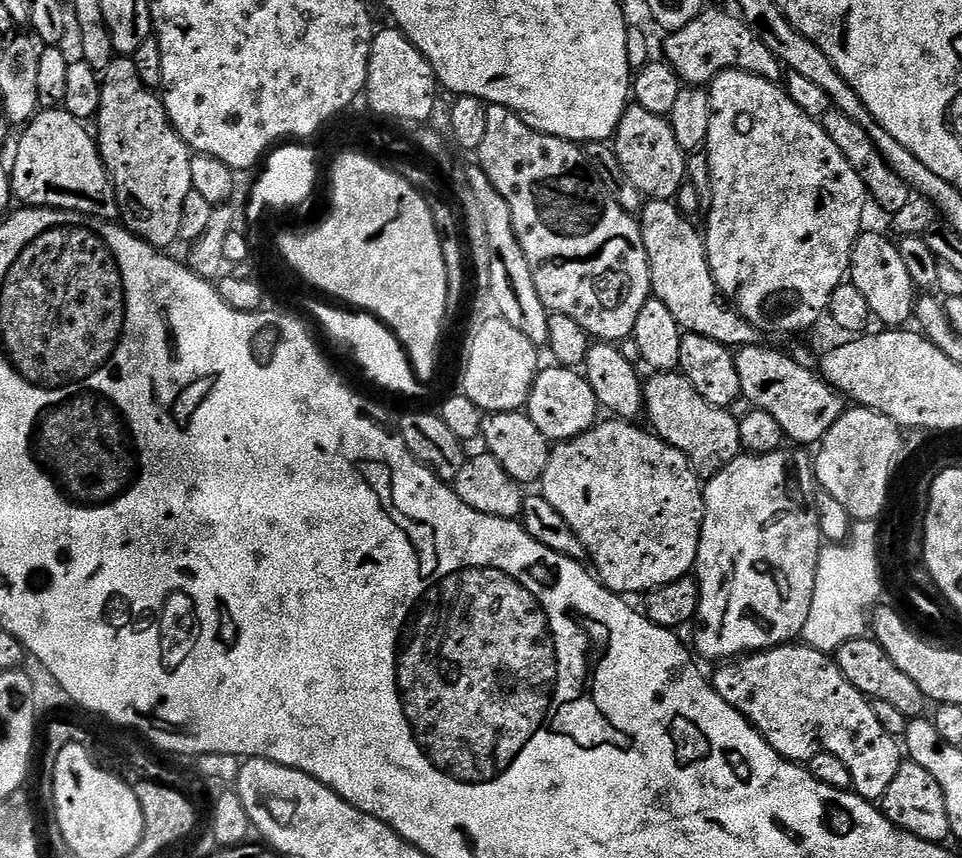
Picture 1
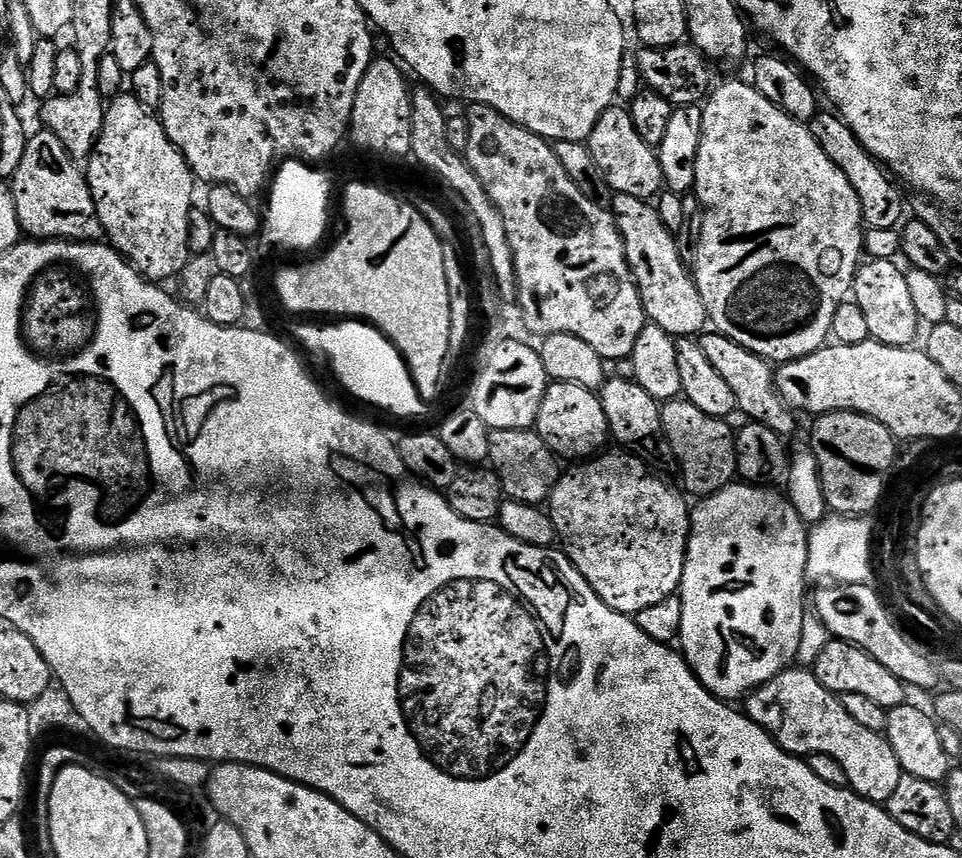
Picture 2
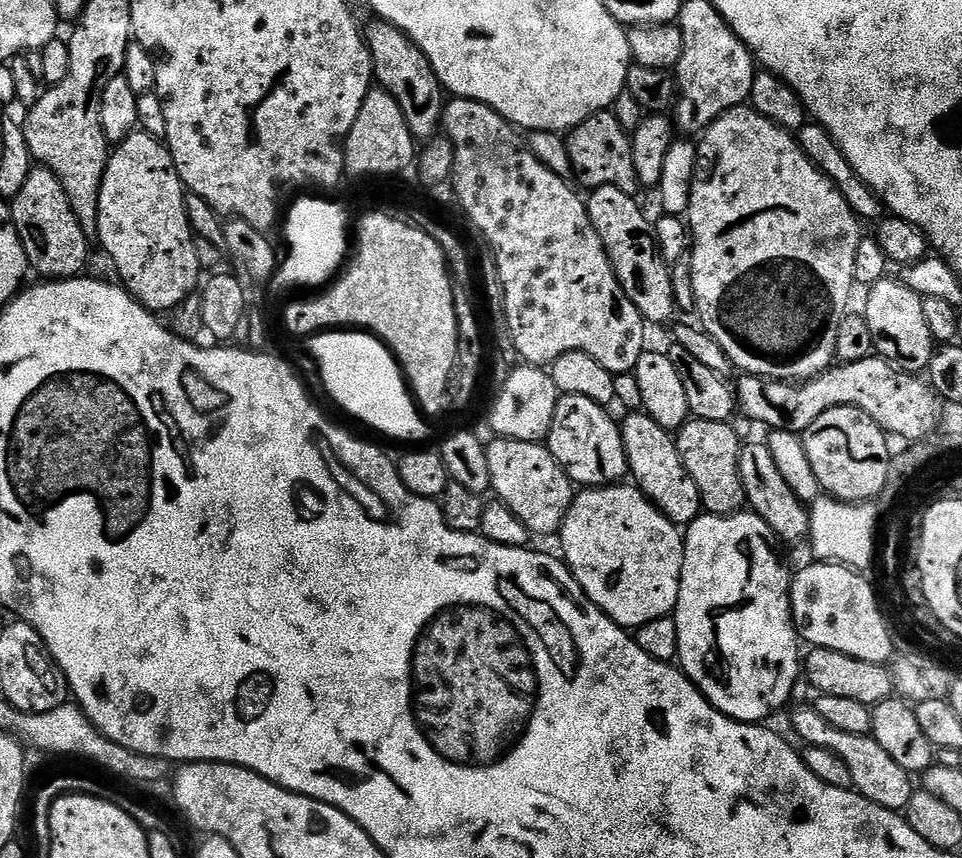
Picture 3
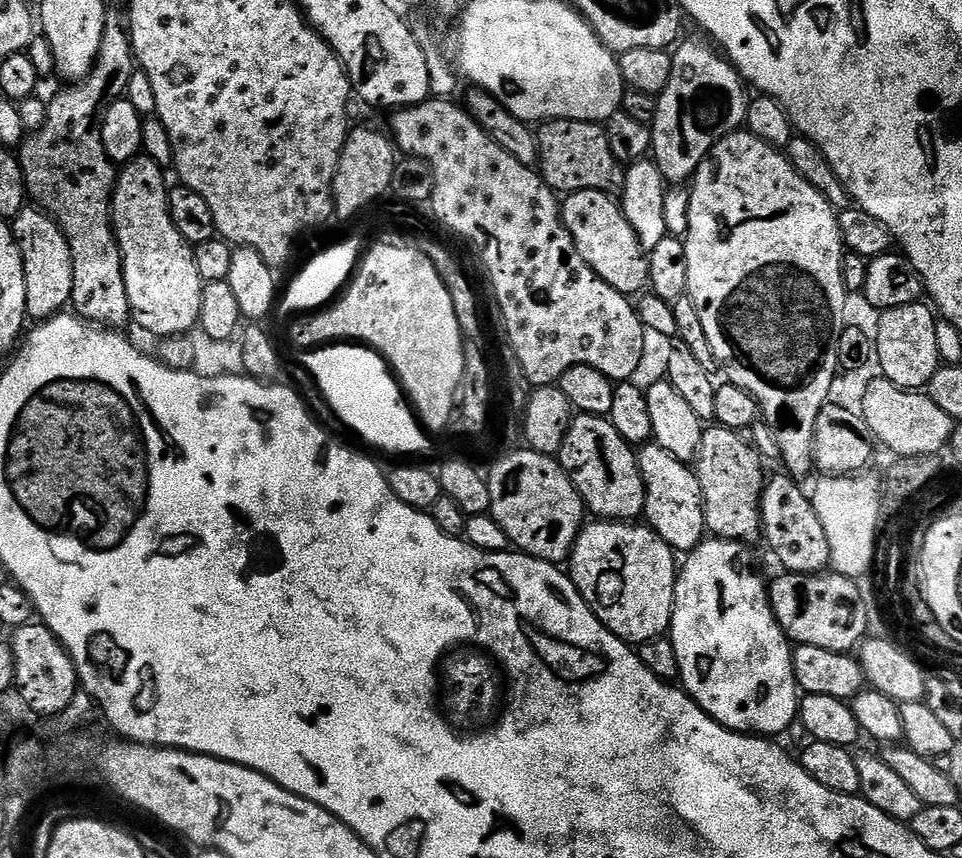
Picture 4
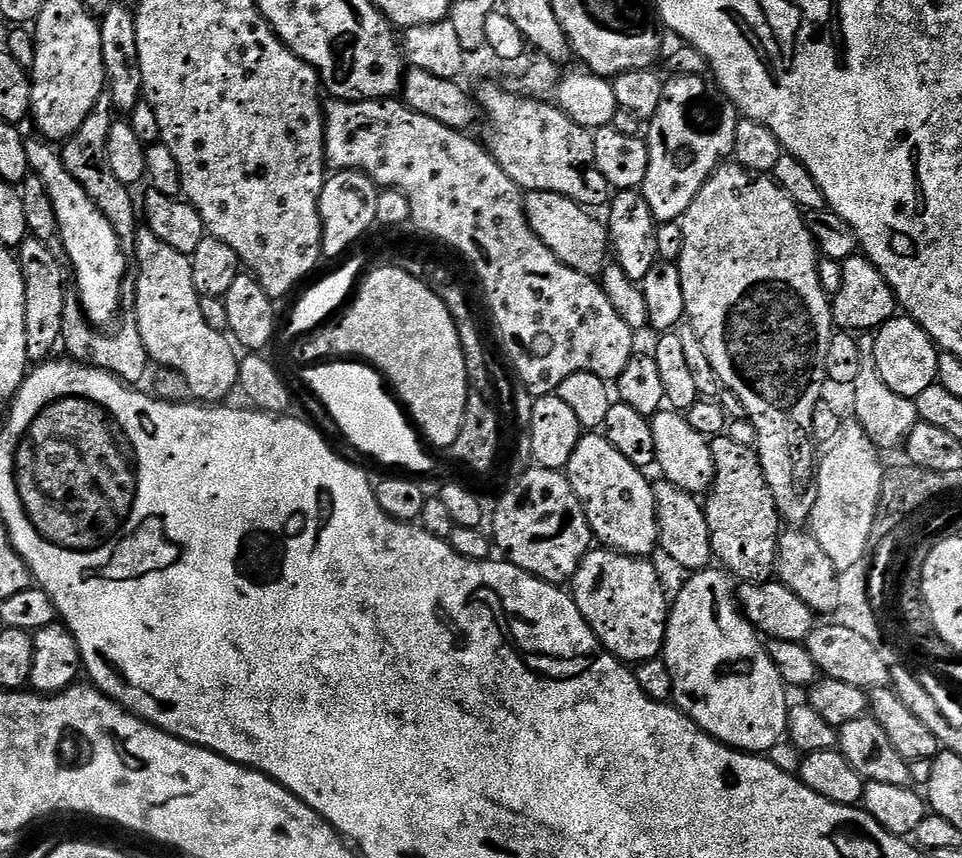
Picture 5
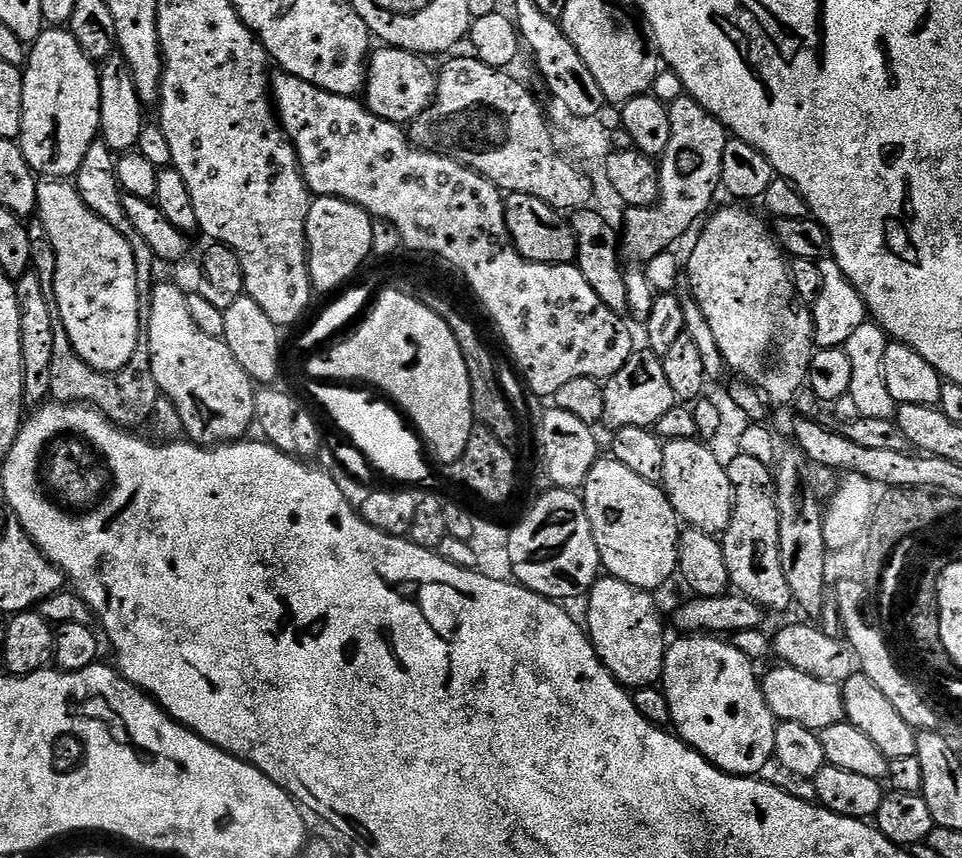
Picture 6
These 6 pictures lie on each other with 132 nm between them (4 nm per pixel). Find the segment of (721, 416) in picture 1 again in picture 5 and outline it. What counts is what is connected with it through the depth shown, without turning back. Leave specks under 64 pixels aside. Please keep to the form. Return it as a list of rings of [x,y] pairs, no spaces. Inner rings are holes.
[[[728,434],[715,437],[711,445],[716,478],[704,513],[712,531],[712,555],[737,581],[771,581],[780,555],[782,521],[774,494],[770,494],[770,482],[762,474],[762,462],[755,447],[736,442]]]

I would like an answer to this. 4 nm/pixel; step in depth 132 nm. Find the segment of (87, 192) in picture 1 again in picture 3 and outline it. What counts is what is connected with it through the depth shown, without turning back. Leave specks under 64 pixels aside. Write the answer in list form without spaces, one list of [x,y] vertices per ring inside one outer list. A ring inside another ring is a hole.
[[[33,167],[26,178],[26,186],[22,186],[22,190],[18,190],[18,194],[12,197],[10,211],[12,224],[22,242],[22,250],[26,250],[29,269],[40,275],[37,277],[65,280],[85,271],[90,237],[82,230],[70,206],[70,198],[66,198],[62,182],[49,168]]]

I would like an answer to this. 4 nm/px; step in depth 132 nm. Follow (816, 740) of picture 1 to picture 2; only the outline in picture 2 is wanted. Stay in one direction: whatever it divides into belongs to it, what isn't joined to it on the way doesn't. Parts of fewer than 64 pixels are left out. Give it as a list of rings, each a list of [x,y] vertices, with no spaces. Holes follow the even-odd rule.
[[[801,666],[786,668],[773,680],[747,697],[746,714],[765,728],[780,747],[794,756],[829,756],[846,770],[848,787],[866,800],[883,805],[894,794],[902,775],[898,754],[890,746],[887,735],[866,730],[850,718],[843,699],[831,692],[817,678],[815,671]]]

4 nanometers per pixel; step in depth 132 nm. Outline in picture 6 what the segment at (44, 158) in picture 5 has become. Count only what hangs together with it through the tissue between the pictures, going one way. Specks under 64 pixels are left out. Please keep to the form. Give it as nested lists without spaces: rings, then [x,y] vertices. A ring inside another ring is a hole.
[[[44,178],[37,186],[37,206],[35,215],[38,223],[48,235],[52,246],[56,273],[50,280],[50,292],[54,297],[54,308],[58,318],[70,338],[70,346],[82,362],[86,362],[99,372],[122,370],[134,358],[134,350],[139,340],[139,296],[138,276],[135,266],[135,252],[129,237],[123,236],[110,222],[103,220],[80,197],[75,183],[64,178]]]

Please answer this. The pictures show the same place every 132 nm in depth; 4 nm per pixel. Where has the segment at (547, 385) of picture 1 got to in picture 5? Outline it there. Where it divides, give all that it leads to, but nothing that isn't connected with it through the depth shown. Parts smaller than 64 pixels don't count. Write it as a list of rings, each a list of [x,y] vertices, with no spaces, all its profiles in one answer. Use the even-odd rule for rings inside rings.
[[[602,434],[581,435],[578,446],[570,458],[566,469],[566,475],[576,497],[584,505],[584,513],[588,519],[588,525],[592,528],[593,537],[603,547],[611,548],[613,552],[621,552],[627,556],[641,558],[651,557],[652,551],[657,551],[660,543],[660,519],[656,509],[656,499],[652,489],[653,481],[647,480],[645,473],[634,466],[634,462],[614,450],[610,442]]]

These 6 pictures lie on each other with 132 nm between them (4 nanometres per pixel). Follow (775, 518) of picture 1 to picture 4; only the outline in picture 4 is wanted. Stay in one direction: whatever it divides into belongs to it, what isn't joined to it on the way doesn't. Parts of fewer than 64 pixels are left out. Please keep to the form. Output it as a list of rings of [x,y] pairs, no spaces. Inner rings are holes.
[[[719,538],[705,539],[704,543],[697,546],[694,551],[687,553],[688,560],[679,565],[676,577],[676,597],[674,598],[674,610],[672,611],[672,626],[670,629],[670,639],[674,646],[674,654],[678,654],[678,670],[680,671],[679,683],[685,692],[691,696],[710,718],[714,718],[724,728],[729,728],[732,732],[743,732],[745,734],[755,734],[765,738],[779,737],[779,732],[787,730],[791,724],[795,725],[798,720],[798,709],[800,706],[801,693],[796,686],[794,678],[794,666],[792,665],[793,645],[787,636],[784,635],[780,624],[776,620],[776,615],[772,609],[772,600],[768,597],[769,585],[764,584],[764,580],[748,565],[748,552],[743,543],[738,540],[721,540]]]

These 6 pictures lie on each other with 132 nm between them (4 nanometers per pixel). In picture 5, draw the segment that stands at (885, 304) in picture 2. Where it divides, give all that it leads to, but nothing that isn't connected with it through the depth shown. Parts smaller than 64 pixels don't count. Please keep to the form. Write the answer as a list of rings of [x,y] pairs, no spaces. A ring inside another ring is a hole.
[[[896,314],[875,330],[874,337],[876,345],[872,352],[870,348],[871,359],[875,361],[882,383],[895,394],[914,398],[922,394],[926,386],[937,383],[940,352],[918,321],[907,314]]]

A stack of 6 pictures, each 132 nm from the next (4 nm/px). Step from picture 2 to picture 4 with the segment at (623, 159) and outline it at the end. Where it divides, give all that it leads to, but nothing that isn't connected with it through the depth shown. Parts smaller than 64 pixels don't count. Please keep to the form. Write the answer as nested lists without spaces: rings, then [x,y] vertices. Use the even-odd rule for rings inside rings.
[[[553,120],[538,136],[538,171],[560,194],[578,190],[598,190],[616,194],[624,186],[625,165],[614,158],[607,131],[590,120]]]

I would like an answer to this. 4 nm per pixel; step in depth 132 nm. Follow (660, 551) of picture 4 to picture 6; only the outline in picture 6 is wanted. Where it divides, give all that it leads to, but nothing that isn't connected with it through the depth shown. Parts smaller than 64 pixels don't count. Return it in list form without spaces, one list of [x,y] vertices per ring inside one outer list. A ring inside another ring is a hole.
[[[607,574],[597,579],[586,597],[588,638],[612,677],[629,690],[659,685],[664,675],[666,639],[656,598],[651,592],[644,592]]]

